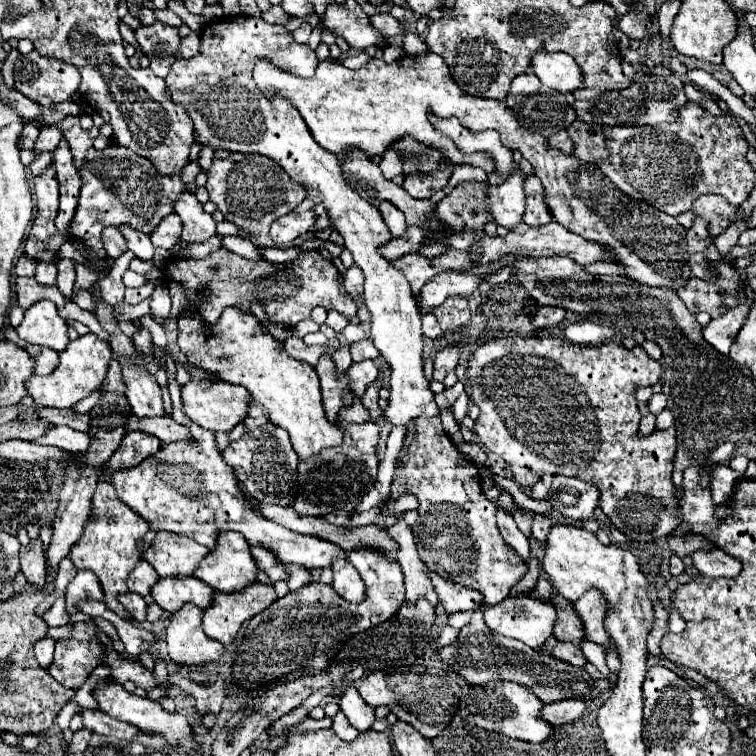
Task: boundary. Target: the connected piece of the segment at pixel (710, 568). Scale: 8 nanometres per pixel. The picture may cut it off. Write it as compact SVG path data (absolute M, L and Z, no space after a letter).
M722 549L716 551L696 551L692 553L694 567L708 577L736 577L742 571L742 563L724 553Z

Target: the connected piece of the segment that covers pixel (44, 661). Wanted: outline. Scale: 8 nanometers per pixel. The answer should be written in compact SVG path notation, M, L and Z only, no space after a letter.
M44 637L44 639L36 641L34 653L36 653L36 659L38 659L40 667L48 667L52 663L52 655L54 655L54 639Z

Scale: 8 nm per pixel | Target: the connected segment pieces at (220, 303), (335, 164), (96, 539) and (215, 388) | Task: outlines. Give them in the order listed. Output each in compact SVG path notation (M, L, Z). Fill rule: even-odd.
M222 247L214 251L208 259L170 261L166 265L166 277L180 277L180 281L174 281L174 279L166 281L172 293L170 319L178 319L178 315L190 307L196 307L196 309L200 307L202 317L208 323L214 323L214 317L220 317L220 313L226 307L238 307L242 311L248 311L250 301L262 301L268 317L286 327L296 327L298 321L308 319L312 307L316 305L328 311L334 309L348 319L356 315L356 303L348 297L348 293L344 293L344 285L338 269L334 267L332 261L324 259L318 251L300 253L290 263L274 265L264 259L248 261ZM212 267L218 267L218 271L212 271ZM200 291L210 291L210 299L204 301Z
M244 15L222 17L208 23L202 29L200 39L198 55L176 61L166 75L166 87L172 101L184 105L188 111L188 117L194 123L196 143L230 153L266 155L296 183L306 187L308 197L294 211L272 223L270 237L274 243L290 243L308 233L316 221L314 207L320 201L326 207L330 223L340 231L346 249L354 255L356 265L364 273L364 303L372 313L370 337L392 371L384 419L388 423L406 423L408 429L414 425L416 429L408 453L396 457L396 467L400 467L400 471L394 473L390 499L410 493L420 501L418 519L412 531L418 555L432 571L480 591L486 605L498 605L508 597L510 587L514 587L526 573L526 565L514 551L508 551L502 541L496 525L498 505L482 493L478 467L462 457L442 429L438 405L434 403L434 395L428 389L430 383L422 369L422 329L416 299L404 275L378 253L378 247L388 243L390 231L380 211L346 185L338 157L324 151L324 147L312 139L296 107L292 107L288 99L266 99L252 79L252 69L260 59L268 59L282 71L310 79L318 67L316 53L308 45L296 43L292 33L282 25L270 25L260 17Z
M98 483L96 493L92 497L92 513L90 513L90 523L86 523L82 537L78 539L78 543L74 543L72 551L70 551L70 559L74 561L74 565L78 569L92 569L104 589L104 601L106 605L118 613L120 617L128 619L128 613L124 611L124 607L120 607L118 603L118 595L126 593L126 577L128 573L136 567L136 563L140 561L138 555L138 539L142 539L146 535L146 531L150 531L148 521L140 519L126 503L120 503L116 489L108 483Z
M190 379L182 387L182 411L184 415L194 421L196 425L218 433L218 431L232 431L236 423L240 423L246 417L250 405L250 393L244 391L240 385L232 385L226 381L212 383L210 379Z

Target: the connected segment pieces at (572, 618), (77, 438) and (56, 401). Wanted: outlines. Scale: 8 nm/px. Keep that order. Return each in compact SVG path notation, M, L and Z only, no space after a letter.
M562 595L548 599L548 603L552 603L556 607L556 613L558 613L554 637L558 641L570 641L570 643L576 643L580 647L580 643L586 641L584 639L584 623L580 623L580 615L576 615L574 607Z
M60 425L60 427L48 429L34 443L50 445L50 447L56 447L56 449L62 449L62 451L86 451L88 445L90 445L90 437L86 433L80 433L80 431L74 431L66 425Z
M94 333L82 335L76 341L68 343L68 347L60 353L60 365L52 375L38 377L36 373L26 379L26 391L34 399L36 405L42 407L72 407L74 403L88 397L92 391L100 389L102 381L108 373L108 363L112 359L112 349L106 341L96 337Z

